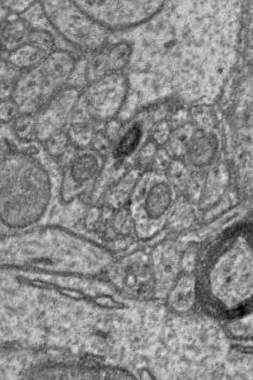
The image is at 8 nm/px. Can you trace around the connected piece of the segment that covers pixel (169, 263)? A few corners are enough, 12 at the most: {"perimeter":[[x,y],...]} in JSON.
{"perimeter":[[173,236],[149,250],[153,299],[166,301],[181,275]]}

